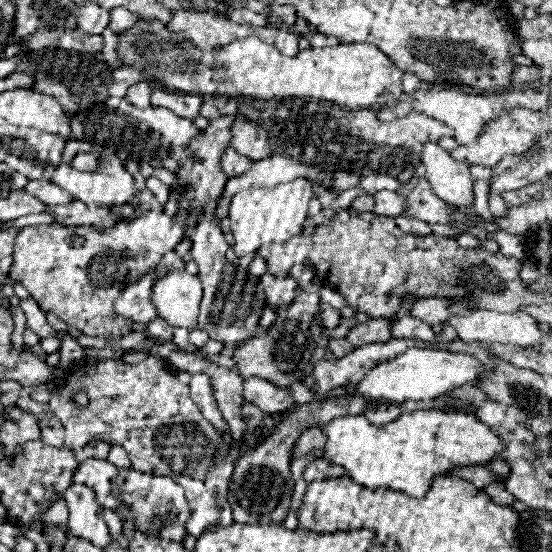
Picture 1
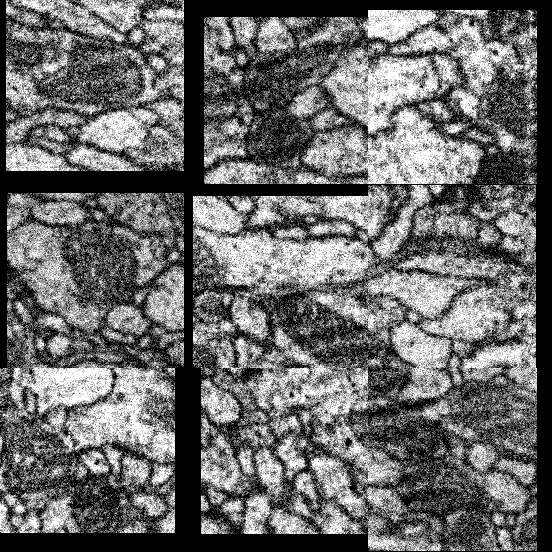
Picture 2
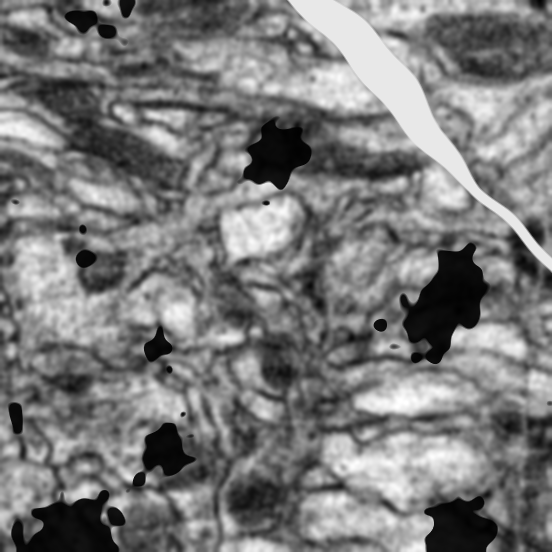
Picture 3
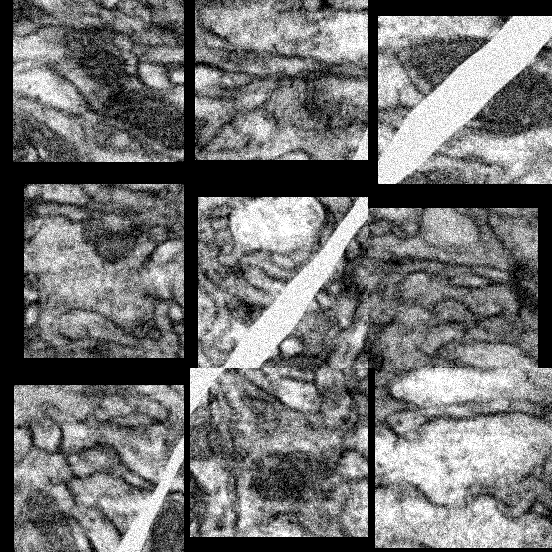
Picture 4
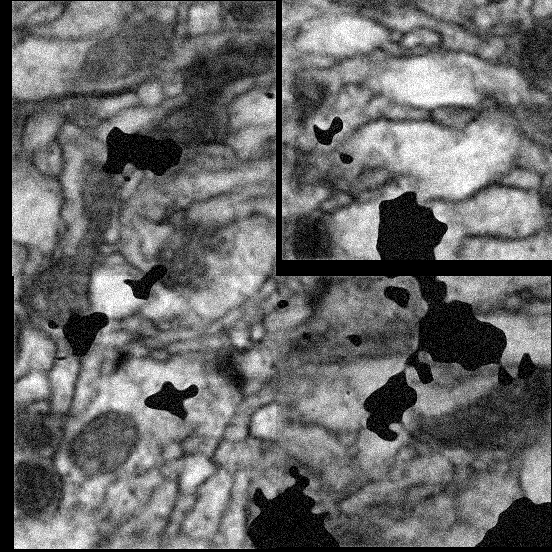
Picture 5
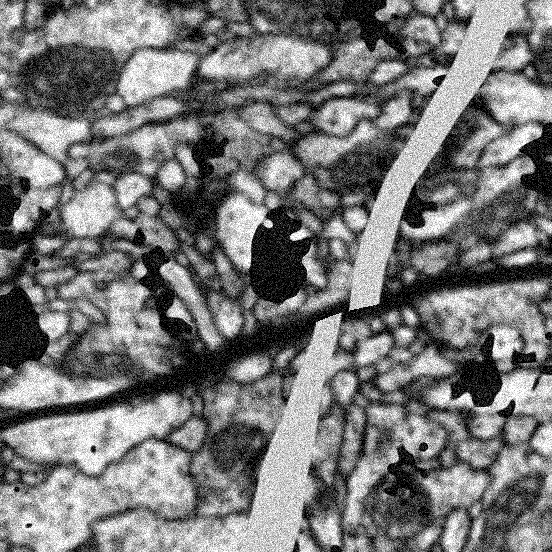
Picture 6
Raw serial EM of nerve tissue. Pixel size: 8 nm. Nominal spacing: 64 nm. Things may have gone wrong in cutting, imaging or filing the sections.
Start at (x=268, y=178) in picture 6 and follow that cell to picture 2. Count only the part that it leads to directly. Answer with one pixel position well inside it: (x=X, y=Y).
(x=251, y=319)

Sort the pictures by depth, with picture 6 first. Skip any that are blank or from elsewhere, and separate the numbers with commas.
6, 4, 3, 1, 5, 2

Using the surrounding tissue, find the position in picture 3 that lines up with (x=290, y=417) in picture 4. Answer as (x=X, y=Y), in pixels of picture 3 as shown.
(x=264, y=433)

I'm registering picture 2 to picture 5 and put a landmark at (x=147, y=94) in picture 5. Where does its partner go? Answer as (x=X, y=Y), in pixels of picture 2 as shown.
(x=493, y=459)

